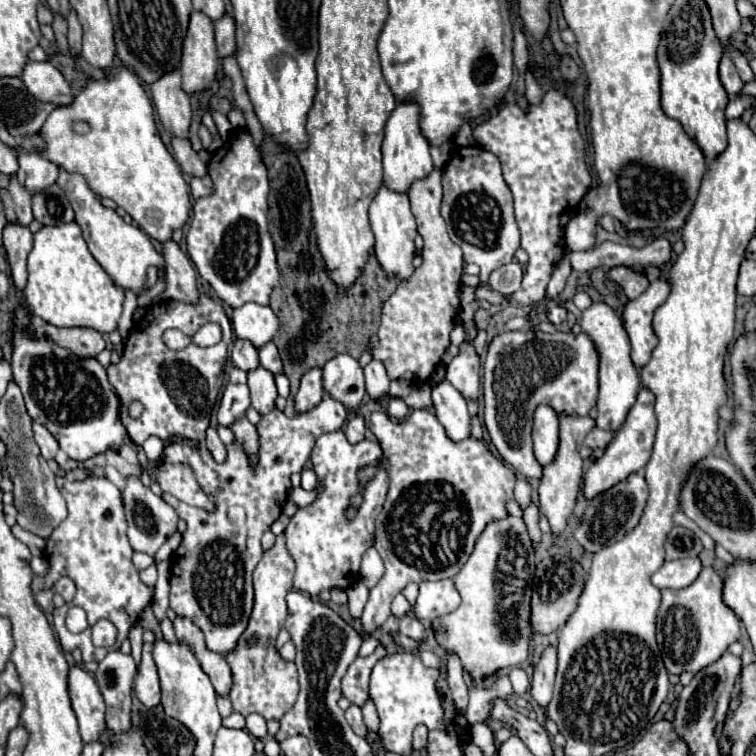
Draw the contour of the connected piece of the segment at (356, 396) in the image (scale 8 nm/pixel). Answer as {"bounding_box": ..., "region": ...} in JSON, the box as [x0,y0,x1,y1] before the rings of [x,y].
{"bounding_box":[323,353,365,411],"region":[[[341,353],[325,363],[323,367],[325,393],[341,401],[347,409],[355,411],[365,397],[365,377],[357,359]]]}

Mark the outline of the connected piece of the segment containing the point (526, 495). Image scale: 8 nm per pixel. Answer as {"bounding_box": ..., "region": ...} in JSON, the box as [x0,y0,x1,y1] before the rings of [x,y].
{"bounding_box":[515,475,531,509],"region":[[[521,475],[517,477],[517,483],[515,483],[515,501],[521,505],[521,509],[531,503],[531,487],[529,487],[527,479]]]}

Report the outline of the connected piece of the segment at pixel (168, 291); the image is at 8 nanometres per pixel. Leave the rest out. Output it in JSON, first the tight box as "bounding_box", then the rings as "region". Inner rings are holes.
{"bounding_box":[161,239,199,303],"region":[[[173,239],[163,243],[163,257],[167,261],[165,267],[165,291],[161,293],[161,299],[179,299],[187,303],[195,303],[199,289],[195,283],[195,269],[191,265],[191,259],[181,251],[179,243]]]}

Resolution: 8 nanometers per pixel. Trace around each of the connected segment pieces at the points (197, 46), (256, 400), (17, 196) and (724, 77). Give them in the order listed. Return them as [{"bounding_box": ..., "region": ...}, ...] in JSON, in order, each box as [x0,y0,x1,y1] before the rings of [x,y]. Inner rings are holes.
[{"bounding_box":[181,11,217,95],"region":[[[193,11],[189,17],[189,29],[185,33],[185,45],[181,51],[181,75],[183,89],[193,95],[207,89],[217,75],[217,49],[213,37],[213,21],[201,11]]]},{"bounding_box":[247,365,277,413],"region":[[[259,365],[257,369],[251,369],[247,373],[247,385],[251,389],[251,405],[259,413],[269,413],[275,407],[275,399],[277,399],[273,373],[269,373],[263,365]]]},{"bounding_box":[9,175,33,225],"region":[[[17,175],[9,177],[9,193],[15,201],[15,213],[17,213],[17,221],[21,225],[29,225],[33,221],[33,211],[31,211],[31,195],[25,189],[25,185],[21,185],[17,181]]]},{"bounding_box":[719,55,743,97],"region":[[[723,55],[721,59],[721,65],[719,65],[719,77],[721,77],[721,83],[725,87],[725,91],[729,93],[729,97],[737,95],[743,87],[743,81],[739,79],[739,73],[733,65],[733,59],[729,55]]]}]

